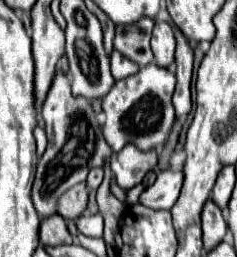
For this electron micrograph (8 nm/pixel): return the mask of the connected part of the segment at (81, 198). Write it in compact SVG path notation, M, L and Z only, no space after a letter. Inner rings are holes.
M84 183L68 189L62 197L60 197L60 211L58 215L62 215L64 219L76 219L86 211L88 205L88 187Z

